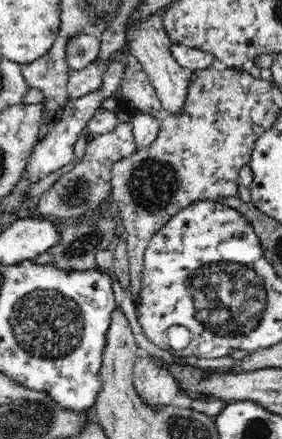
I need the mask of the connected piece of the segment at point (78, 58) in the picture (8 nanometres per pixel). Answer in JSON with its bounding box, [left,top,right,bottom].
[64,31,101,70]

